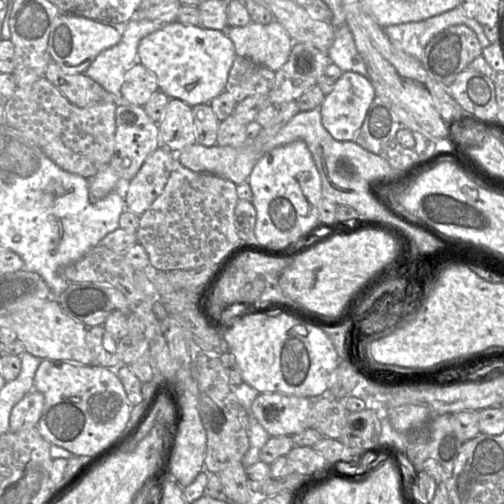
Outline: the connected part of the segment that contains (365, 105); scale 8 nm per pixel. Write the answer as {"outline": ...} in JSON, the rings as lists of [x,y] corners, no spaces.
{"outline":[[[351,71],[343,72],[319,108],[324,128],[337,141],[353,141],[375,97],[374,87],[368,77]]]}

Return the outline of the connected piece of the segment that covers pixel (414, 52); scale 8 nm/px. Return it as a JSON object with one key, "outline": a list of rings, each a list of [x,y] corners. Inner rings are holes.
{"outline":[[[457,7],[423,21],[390,25],[384,31],[394,46],[420,61],[426,45],[434,36],[450,26],[461,24],[476,33],[483,49],[492,44],[486,37],[483,26],[475,18],[465,16]]]}

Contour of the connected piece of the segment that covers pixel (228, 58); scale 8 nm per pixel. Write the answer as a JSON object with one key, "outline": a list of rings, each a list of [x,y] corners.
{"outline":[[[167,23],[144,37],[138,45],[138,61],[153,73],[159,90],[170,99],[179,99],[193,107],[209,104],[225,91],[228,75],[236,58],[234,43],[226,31],[202,26]]]}

